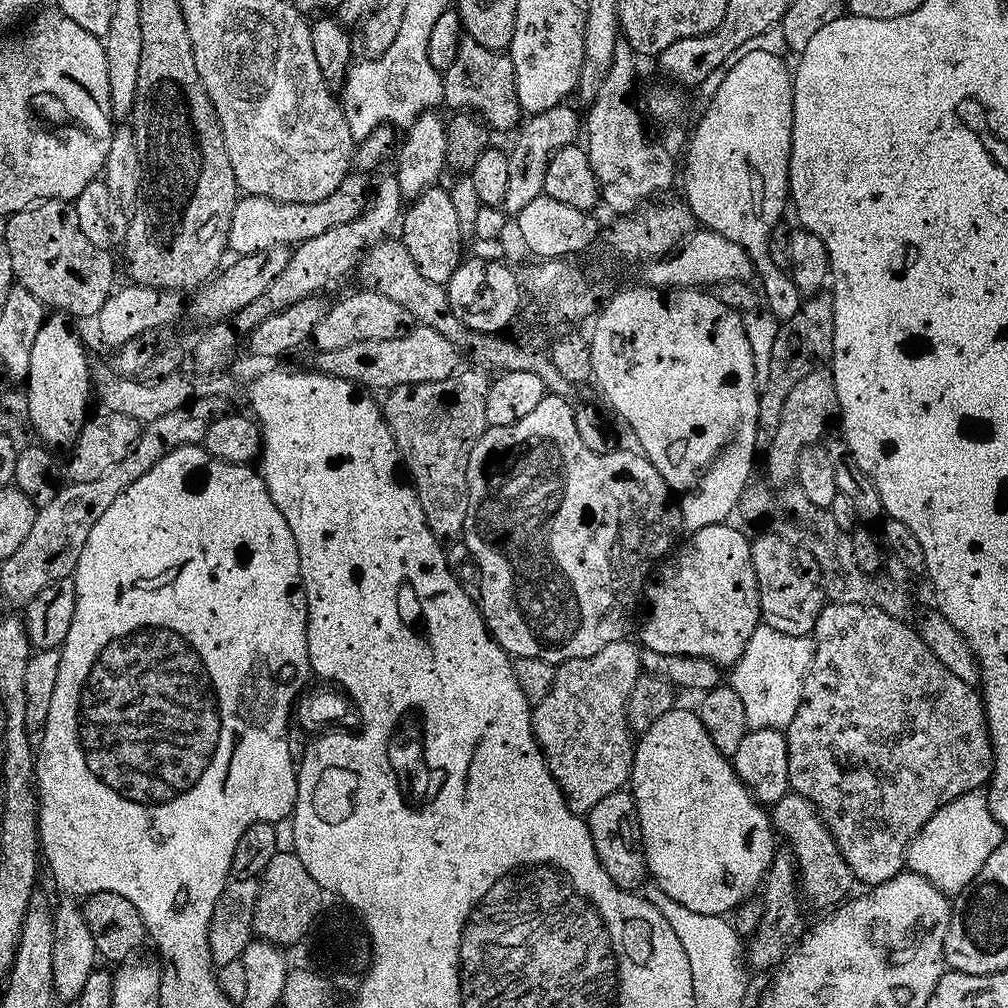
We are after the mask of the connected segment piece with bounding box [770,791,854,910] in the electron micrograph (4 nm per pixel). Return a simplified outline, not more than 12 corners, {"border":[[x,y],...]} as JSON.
{"border":[[796,792],[770,808],[802,896],[819,910],[849,899],[854,877],[816,805]]}

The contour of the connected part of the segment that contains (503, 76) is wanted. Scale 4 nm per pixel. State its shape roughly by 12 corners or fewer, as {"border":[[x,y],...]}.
{"border":[[464,38],[443,69],[444,98],[489,129],[522,120],[514,66]]}

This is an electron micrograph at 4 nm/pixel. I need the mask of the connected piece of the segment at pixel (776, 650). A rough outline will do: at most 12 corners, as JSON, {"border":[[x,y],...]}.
{"border":[[756,628],[728,678],[749,729],[787,729],[811,637]]}

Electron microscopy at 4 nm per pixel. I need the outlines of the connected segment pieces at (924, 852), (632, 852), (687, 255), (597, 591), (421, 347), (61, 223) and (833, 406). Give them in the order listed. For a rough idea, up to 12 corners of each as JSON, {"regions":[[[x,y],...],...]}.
{"regions":[[[975,788],[908,844],[906,868],[952,898],[1006,829]],[[606,794],[586,819],[598,862],[621,892],[643,889],[638,806]],[[696,230],[643,265],[649,288],[751,281],[739,239]],[[546,394],[485,428],[462,541],[509,657],[629,635],[682,529]],[[438,330],[320,352],[315,367],[368,390],[454,376]],[[75,203],[7,217],[15,283],[45,309],[95,318],[114,291],[111,251]],[[831,367],[790,390],[767,483],[791,485],[798,456],[825,439],[839,411]]]}

